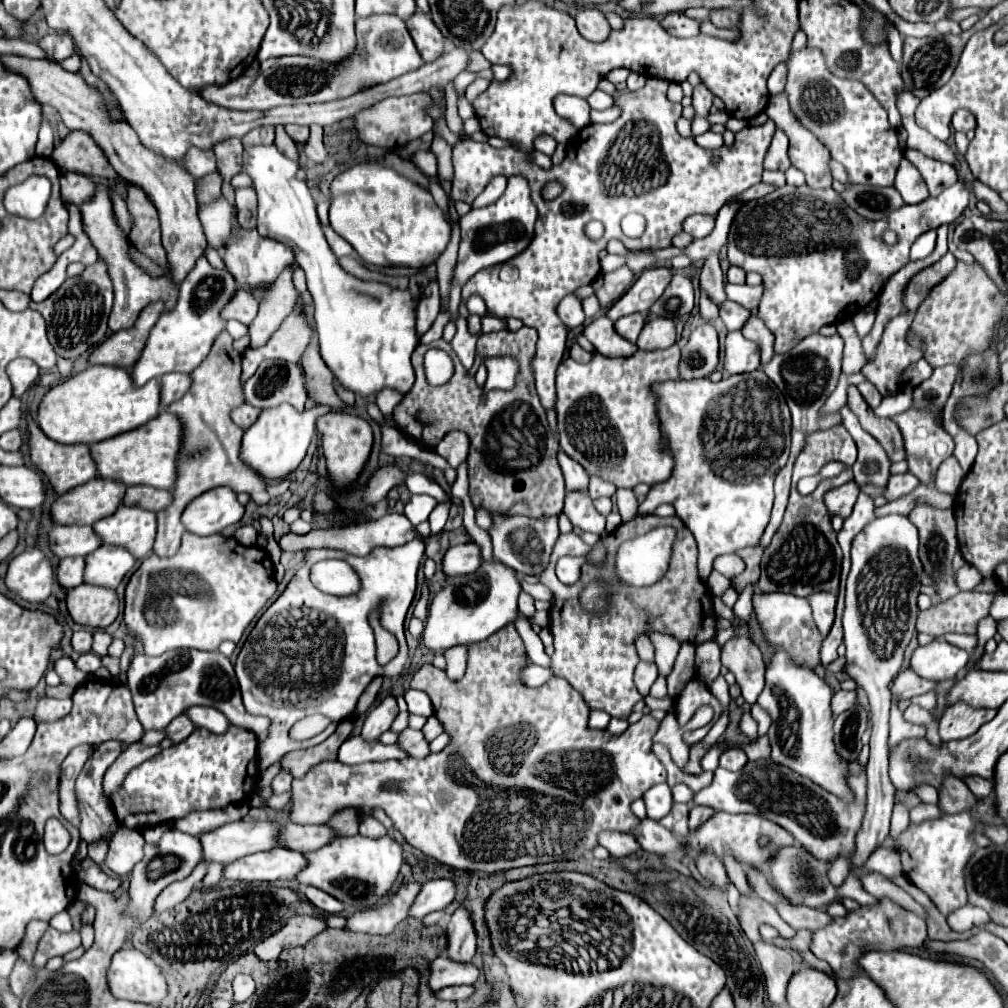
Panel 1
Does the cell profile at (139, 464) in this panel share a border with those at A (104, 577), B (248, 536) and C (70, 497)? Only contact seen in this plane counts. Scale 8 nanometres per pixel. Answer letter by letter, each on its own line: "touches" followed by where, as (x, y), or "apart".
A: apart
B: apart
C: touches (113, 480)

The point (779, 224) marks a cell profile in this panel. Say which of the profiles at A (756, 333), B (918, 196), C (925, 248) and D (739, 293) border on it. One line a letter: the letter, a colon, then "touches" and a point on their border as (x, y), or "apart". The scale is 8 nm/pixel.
A: touches (769, 330)
B: touches (918, 203)
C: touches (916, 239)
D: touches (761, 295)

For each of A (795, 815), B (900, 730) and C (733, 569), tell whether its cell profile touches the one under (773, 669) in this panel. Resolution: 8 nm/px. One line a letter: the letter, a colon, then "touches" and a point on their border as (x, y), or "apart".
A: touches (819, 785)
B: apart
C: apart

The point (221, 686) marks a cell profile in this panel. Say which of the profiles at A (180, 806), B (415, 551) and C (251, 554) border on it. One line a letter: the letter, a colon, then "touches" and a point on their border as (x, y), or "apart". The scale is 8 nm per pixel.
A: touches (246, 729)
B: touches (247, 709)
C: touches (178, 648)

